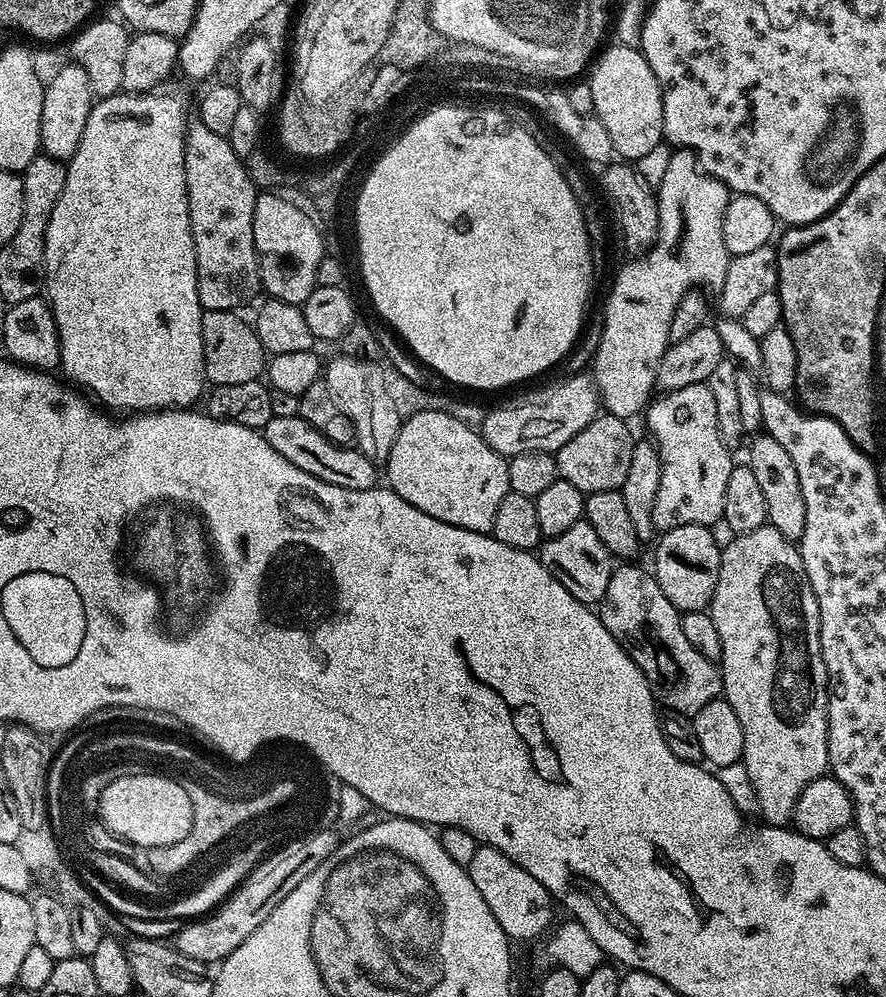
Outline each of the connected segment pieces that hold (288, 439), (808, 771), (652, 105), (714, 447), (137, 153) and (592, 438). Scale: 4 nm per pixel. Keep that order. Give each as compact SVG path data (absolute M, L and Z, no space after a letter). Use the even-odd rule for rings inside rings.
M273 415L270 422L266 422L262 431L266 442L270 442L270 446L274 446L274 450L278 450L280 458L290 461L306 476L313 476L322 482L330 482L334 486L342 486L346 490L370 490L377 487L376 472L378 472L378 468L377 465L370 462L370 458L366 458L366 454L362 454L360 449L355 446L331 444L300 415L290 418Z
M765 526L754 530L745 536L736 536L727 545L723 545L720 554L720 573L716 583L716 593L712 595L710 611L714 618L714 626L718 626L718 638L722 638L722 654L718 661L722 681L723 699L734 706L734 714L738 714L738 722L742 722L744 735L744 758L746 774L750 774L750 782L754 782L754 794L758 794L758 816L765 825L784 826L792 819L792 811L796 800L810 782L829 771L828 766L828 671L820 649L820 607L816 601L814 590L806 578L806 570L802 566L799 547L793 541L787 540L778 530Z
M613 43L613 48L608 48L599 53L595 61L596 69L592 72L590 83L593 90L593 113L606 126L606 134L610 134L612 151L617 157L628 162L637 162L643 156L648 156L664 140L662 130L662 98L658 78L654 78L654 70L644 61L644 55L640 53L639 47Z
M707 383L682 386L682 390L664 392L651 401L650 412L664 416L656 424L660 431L658 447L662 466L658 508L661 513L664 511L666 519L672 520L668 522L705 526L721 523L726 502L726 478L730 478L734 459L710 415L712 409L714 394L710 394ZM695 412L696 420L692 417Z
M153 90L150 92L126 92L121 91L114 96L97 99L93 103L90 114L86 118L86 130L82 130L82 142L78 142L78 150L74 150L72 159L67 161L68 173L66 174L66 186L62 186L62 194L50 214L50 222L46 226L46 238L44 239L44 279L43 287L46 289L46 299L52 308L54 322L58 326L58 338L60 339L60 366L59 371L65 372L71 383L77 389L83 390L97 405L120 414L143 414L169 408L191 409L196 399L203 397L206 392L206 377L204 374L204 343L202 342L202 318L205 309L200 307L198 298L198 278L196 277L196 255L194 254L194 238L190 230L190 210L188 209L188 195L186 194L186 166L184 165L184 133L187 132L190 123L188 112L184 109L184 100L176 92L160 92L164 90Z
M607 414L597 415L595 420L586 426L566 446L555 452L557 477L570 486L578 486L578 490L585 494L598 490L614 490L626 482L626 474L630 474L630 454L634 443L634 435L630 429L629 421L620 420L616 416Z

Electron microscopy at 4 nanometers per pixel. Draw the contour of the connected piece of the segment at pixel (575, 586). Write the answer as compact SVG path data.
M581 518L562 534L547 537L539 545L538 555L542 566L546 566L546 570L550 570L550 574L554 574L554 578L574 594L574 598L589 606L603 601L606 586L610 586L614 557L587 519Z

